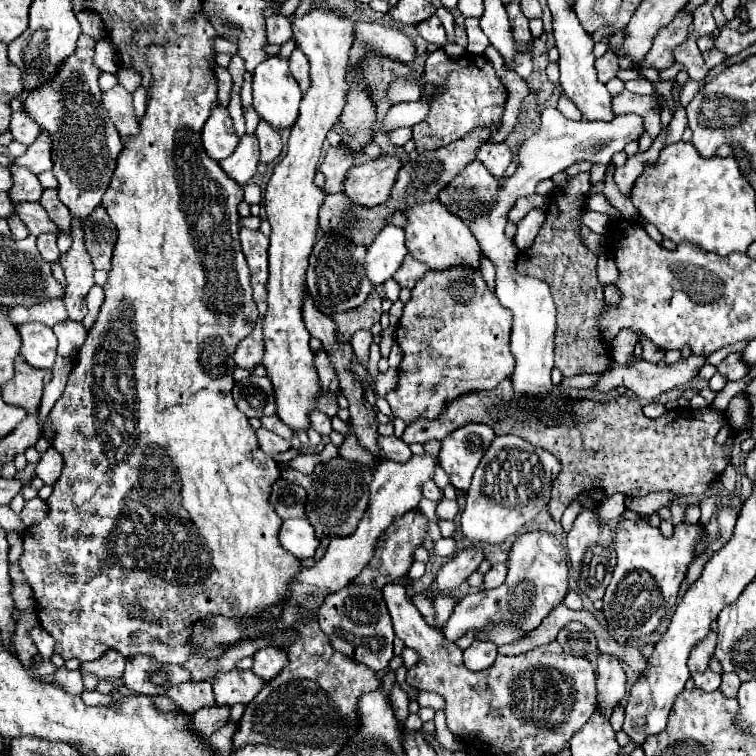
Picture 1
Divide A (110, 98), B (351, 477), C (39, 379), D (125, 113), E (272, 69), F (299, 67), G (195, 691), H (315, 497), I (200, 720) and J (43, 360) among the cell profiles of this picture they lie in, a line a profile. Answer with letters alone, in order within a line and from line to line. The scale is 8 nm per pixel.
A D
B H
C
E
F
G
I
J

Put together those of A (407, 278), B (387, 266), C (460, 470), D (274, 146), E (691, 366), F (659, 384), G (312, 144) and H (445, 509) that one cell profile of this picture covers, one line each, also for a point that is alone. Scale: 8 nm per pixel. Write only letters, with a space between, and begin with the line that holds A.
A
B
C
D
E F
G
H

